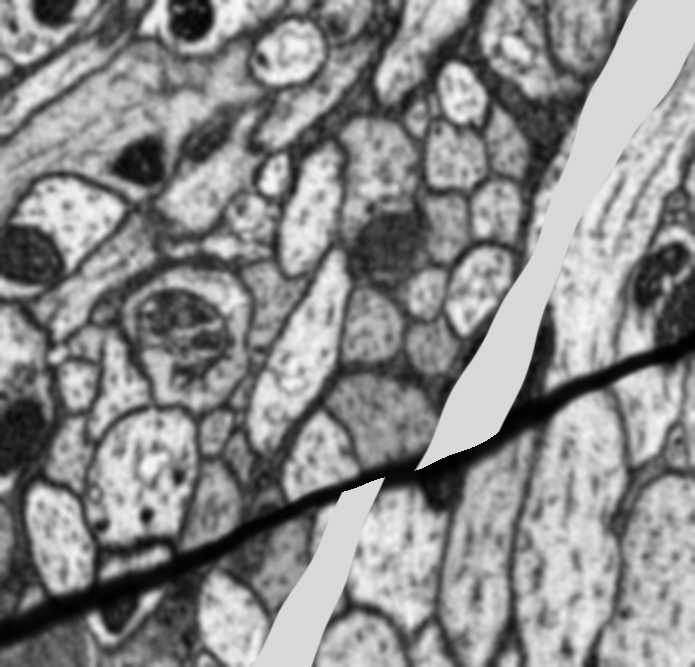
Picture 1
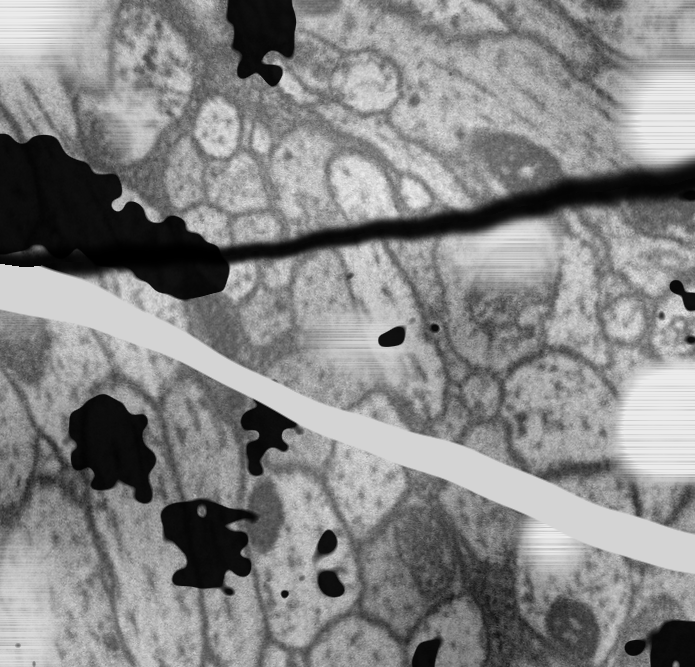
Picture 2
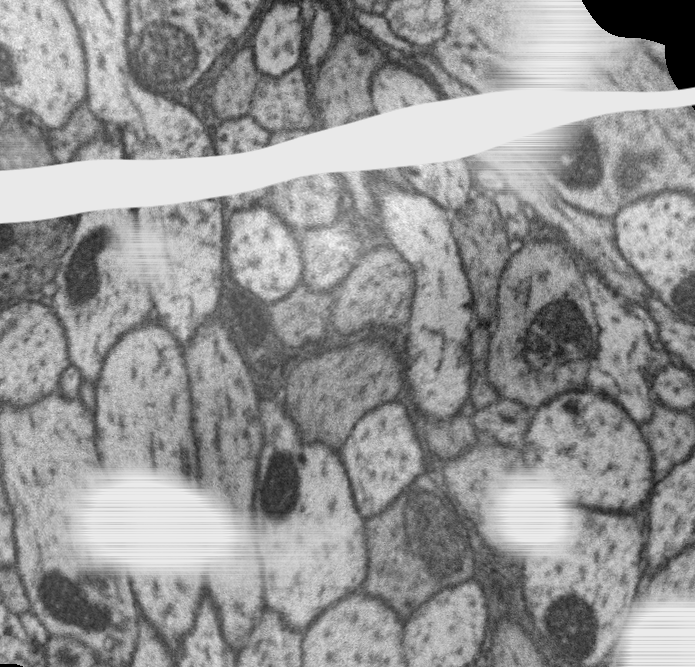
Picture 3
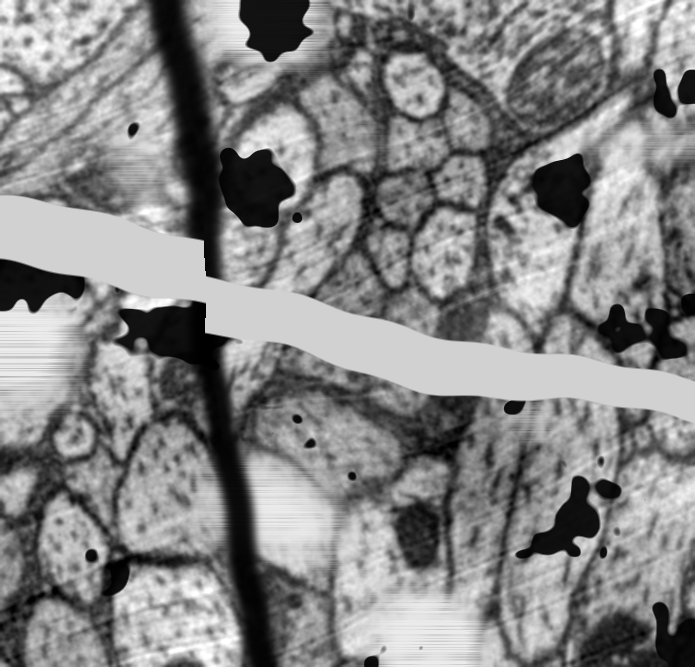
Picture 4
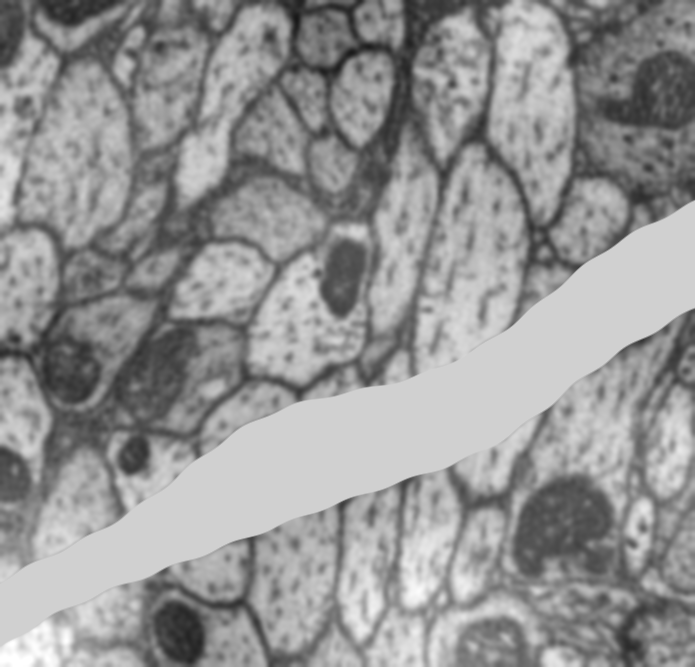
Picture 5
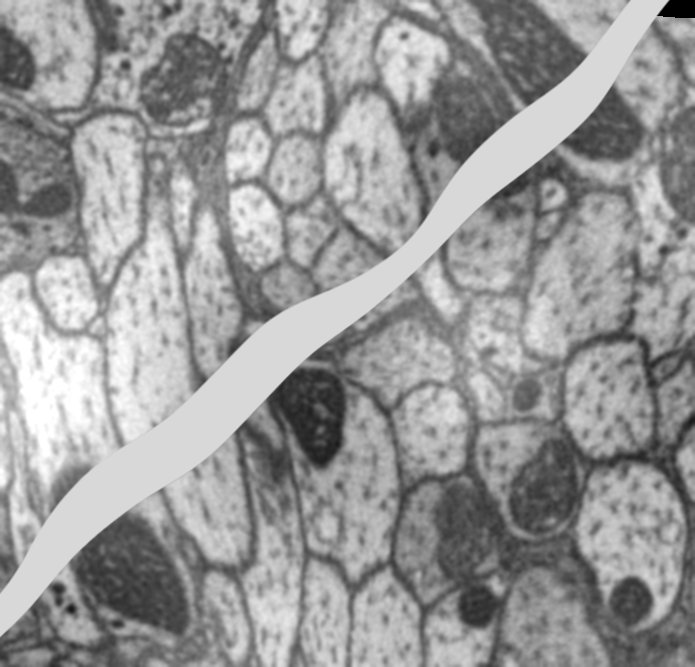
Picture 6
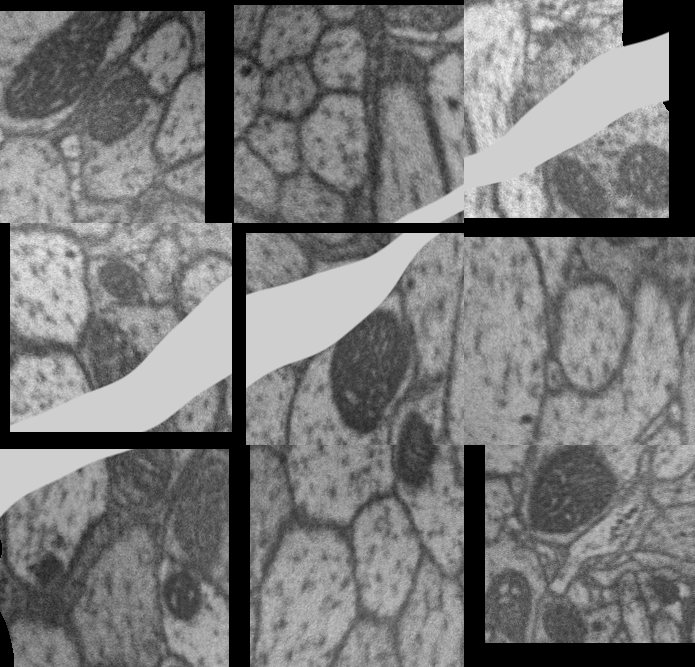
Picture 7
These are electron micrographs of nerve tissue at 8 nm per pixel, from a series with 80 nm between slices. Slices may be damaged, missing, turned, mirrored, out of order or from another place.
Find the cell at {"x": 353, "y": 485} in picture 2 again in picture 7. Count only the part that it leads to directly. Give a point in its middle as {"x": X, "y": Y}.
{"x": 259, "y": 391}

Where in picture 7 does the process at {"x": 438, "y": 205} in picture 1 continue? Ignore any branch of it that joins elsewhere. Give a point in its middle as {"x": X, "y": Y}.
{"x": 290, "y": 89}

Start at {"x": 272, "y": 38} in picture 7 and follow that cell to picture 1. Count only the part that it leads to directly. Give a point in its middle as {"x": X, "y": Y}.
{"x": 455, "y": 158}

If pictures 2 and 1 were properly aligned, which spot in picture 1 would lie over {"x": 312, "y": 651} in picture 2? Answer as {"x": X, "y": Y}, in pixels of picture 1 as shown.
{"x": 396, "y": 624}

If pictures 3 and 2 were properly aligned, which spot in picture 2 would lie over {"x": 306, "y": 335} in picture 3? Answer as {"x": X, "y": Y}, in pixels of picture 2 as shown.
{"x": 274, "y": 327}

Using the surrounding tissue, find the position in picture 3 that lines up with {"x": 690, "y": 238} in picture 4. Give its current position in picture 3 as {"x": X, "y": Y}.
{"x": 43, "y": 240}

